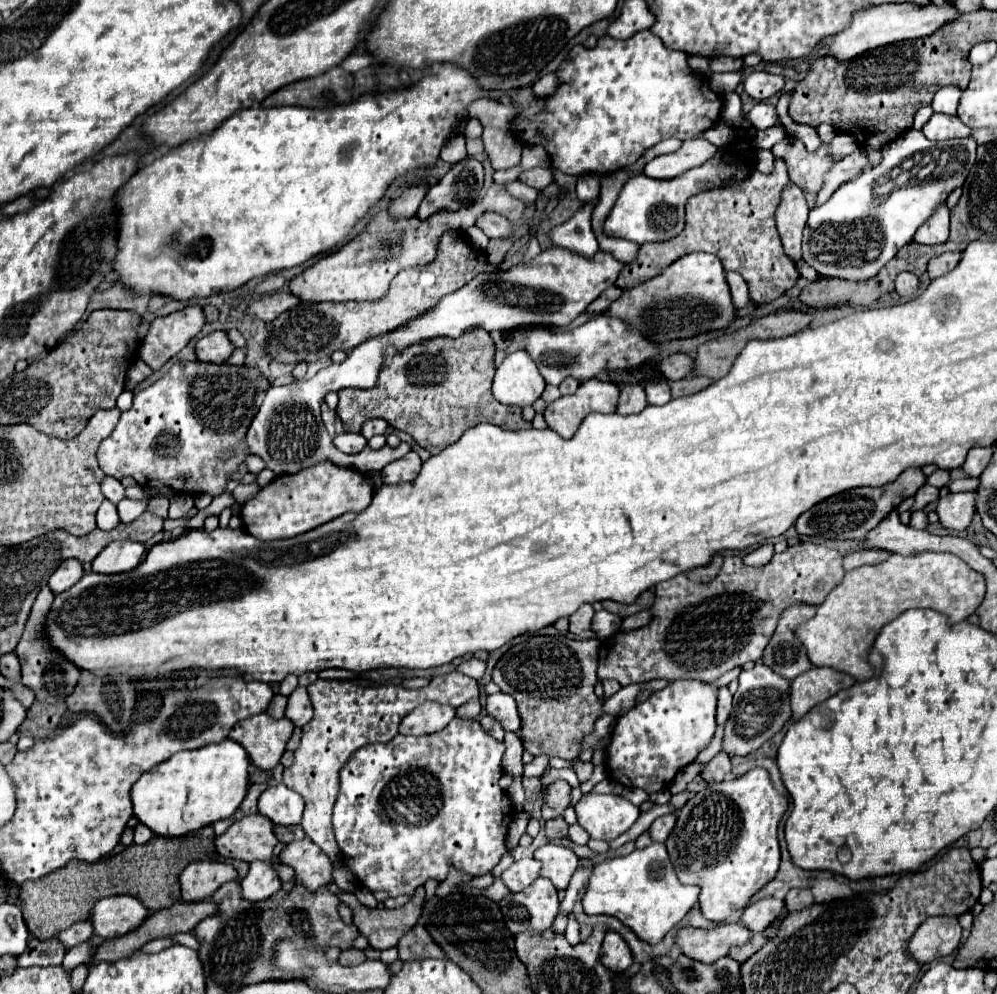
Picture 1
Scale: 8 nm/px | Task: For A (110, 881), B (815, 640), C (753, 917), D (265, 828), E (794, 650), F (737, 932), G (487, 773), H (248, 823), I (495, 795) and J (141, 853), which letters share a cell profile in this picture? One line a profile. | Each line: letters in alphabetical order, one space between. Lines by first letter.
A J
B
C
D H
E
F
G I

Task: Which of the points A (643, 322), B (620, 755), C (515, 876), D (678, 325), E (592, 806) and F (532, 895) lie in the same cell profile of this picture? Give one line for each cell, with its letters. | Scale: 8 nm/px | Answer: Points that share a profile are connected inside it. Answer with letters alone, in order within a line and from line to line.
A D
B
C
E
F

